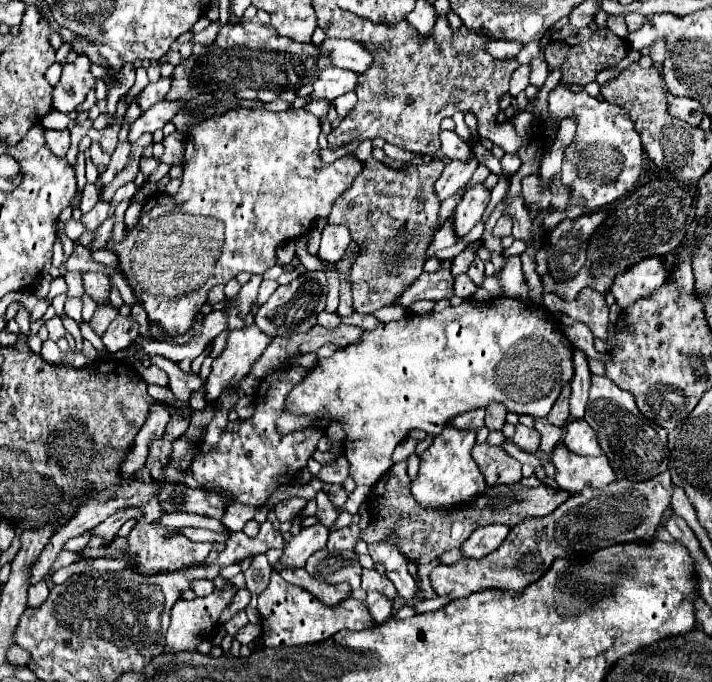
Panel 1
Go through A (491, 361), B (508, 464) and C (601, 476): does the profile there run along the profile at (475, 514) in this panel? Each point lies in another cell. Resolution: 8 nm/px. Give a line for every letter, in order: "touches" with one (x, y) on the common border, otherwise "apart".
A: touches (382, 477)
B: touches (503, 484)
C: touches (565, 489)

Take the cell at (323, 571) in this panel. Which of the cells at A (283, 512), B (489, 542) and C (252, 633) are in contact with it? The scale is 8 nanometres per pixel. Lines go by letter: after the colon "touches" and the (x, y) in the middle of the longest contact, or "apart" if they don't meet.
A: apart
B: apart
C: apart

